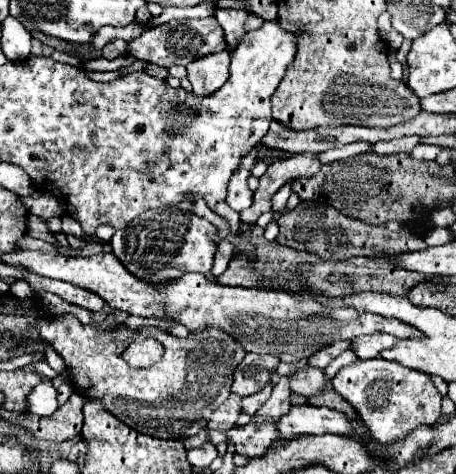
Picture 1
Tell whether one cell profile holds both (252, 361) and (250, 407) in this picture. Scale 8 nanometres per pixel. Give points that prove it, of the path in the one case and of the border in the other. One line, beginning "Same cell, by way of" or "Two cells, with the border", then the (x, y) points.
Two cells, with the border (242, 398), (248, 397), (249, 395), (256, 395), (257, 393), (259, 393), (259, 391), (262, 391), (267, 385), (274, 384)

